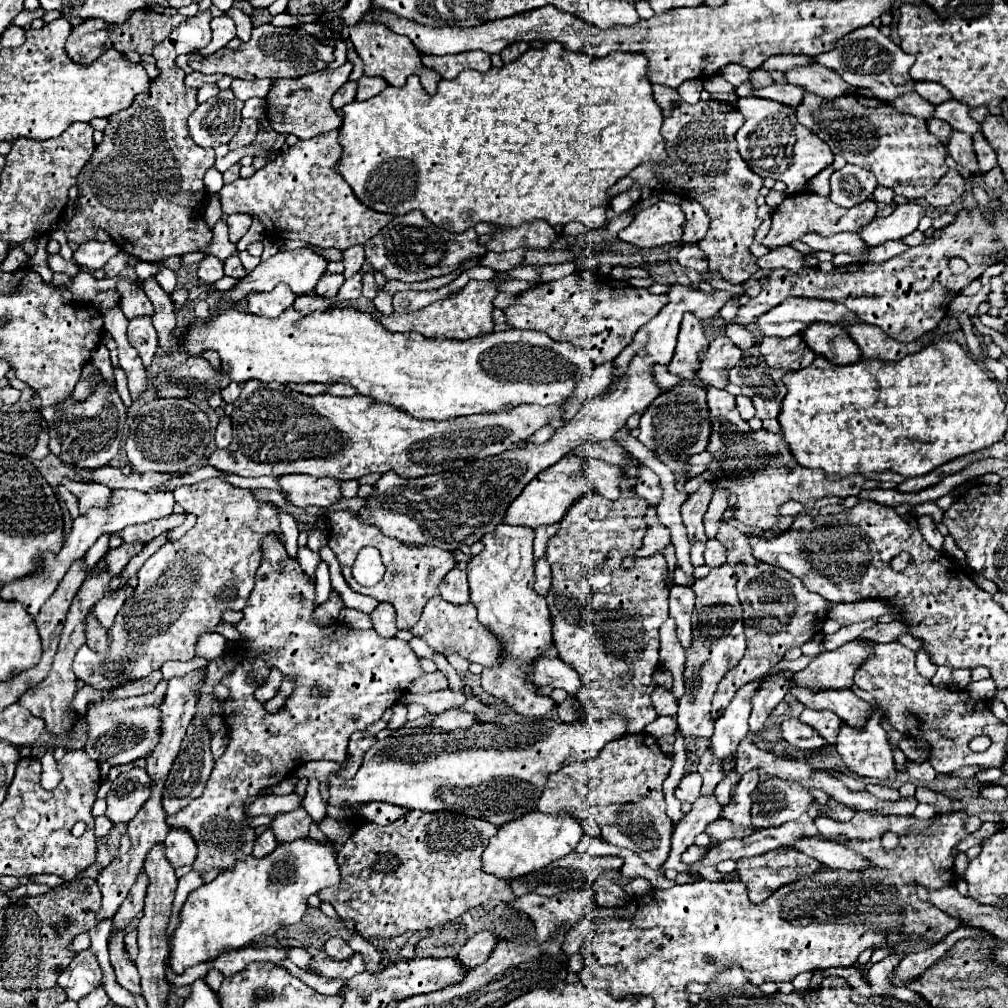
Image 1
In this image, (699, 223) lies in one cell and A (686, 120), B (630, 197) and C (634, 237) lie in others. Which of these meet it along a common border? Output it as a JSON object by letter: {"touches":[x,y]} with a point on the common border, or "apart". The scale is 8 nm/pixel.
{"A":{"touches":[703,211]},"B":"apart","C":{"touches":[684,222]}}

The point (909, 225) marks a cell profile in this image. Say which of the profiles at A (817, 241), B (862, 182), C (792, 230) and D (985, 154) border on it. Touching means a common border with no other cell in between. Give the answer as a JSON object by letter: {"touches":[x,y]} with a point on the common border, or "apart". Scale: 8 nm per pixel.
{"A":{"touches":[863,240]},"B":"apart","C":{"touches":[865,225]},"D":"apart"}

